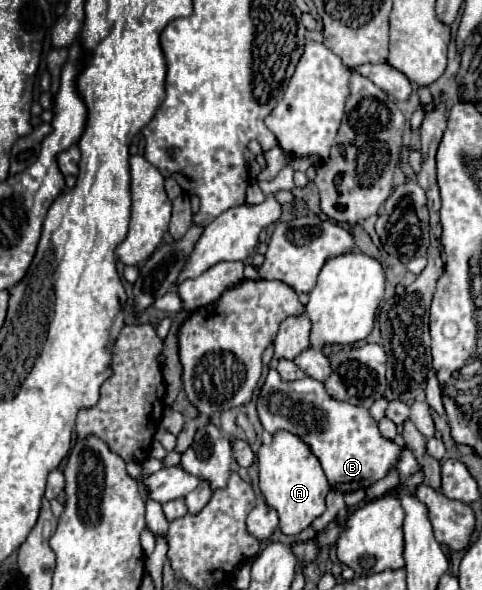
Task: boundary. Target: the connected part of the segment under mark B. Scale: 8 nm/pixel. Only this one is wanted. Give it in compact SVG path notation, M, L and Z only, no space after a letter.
M271 369L265 385L261 387L257 411L265 431L289 431L309 445L313 455L321 461L333 491L351 493L357 489L369 489L391 469L399 473L399 479L409 477L409 473L417 473L417 469L421 469L407 447L401 447L381 435L377 421L367 409L361 409L361 405L349 405L347 401L333 401L333 397L325 393L325 385L311 377L287 383L281 381L277 369Z

